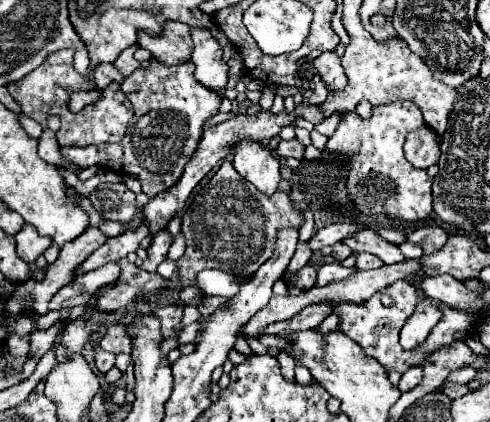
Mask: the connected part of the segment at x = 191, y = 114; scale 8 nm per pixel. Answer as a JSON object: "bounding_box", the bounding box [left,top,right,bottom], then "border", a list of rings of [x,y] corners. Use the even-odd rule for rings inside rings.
{"bounding_box":[60,60,220,198],"border":[[[150,60],[146,70],[134,70],[120,86],[134,108],[126,136],[118,144],[66,146],[60,152],[66,160],[72,160],[82,170],[88,166],[102,166],[106,170],[122,170],[130,176],[136,176],[142,184],[142,192],[148,198],[154,198],[180,180],[186,162],[200,142],[206,120],[218,114],[220,96],[208,92],[208,88],[194,78],[192,62],[168,68]]]}

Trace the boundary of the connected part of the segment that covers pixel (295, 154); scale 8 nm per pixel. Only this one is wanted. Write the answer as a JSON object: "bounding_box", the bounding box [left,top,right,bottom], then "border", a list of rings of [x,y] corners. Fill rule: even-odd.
{"bounding_box":[276,140,304,160],"border":[[[280,140],[280,144],[276,146],[276,154],[282,156],[282,158],[298,158],[298,160],[302,160],[304,146],[298,140]]]}

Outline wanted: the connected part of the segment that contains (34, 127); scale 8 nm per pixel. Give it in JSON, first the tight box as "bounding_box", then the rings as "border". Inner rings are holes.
{"bounding_box":[20,114,42,138],"border":[[[20,114],[20,124],[24,126],[24,130],[26,130],[32,138],[40,138],[40,134],[42,134],[42,126],[40,126],[36,120],[26,118],[26,116],[22,116],[22,114]]]}

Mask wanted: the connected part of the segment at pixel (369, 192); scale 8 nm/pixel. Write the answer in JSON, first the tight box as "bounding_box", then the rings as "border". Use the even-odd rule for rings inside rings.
{"bounding_box":[326,100,432,222],"border":[[[398,100],[394,104],[384,104],[384,106],[372,108],[370,118],[360,118],[356,114],[356,110],[340,112],[340,118],[342,120],[340,120],[334,136],[328,140],[326,148],[332,152],[342,152],[348,158],[352,158],[350,176],[348,176],[348,192],[350,192],[354,204],[358,206],[358,210],[362,214],[388,214],[402,222],[416,222],[416,220],[424,220],[426,216],[430,216],[430,212],[432,212],[432,178],[428,176],[426,170],[414,168],[404,158],[404,150],[402,150],[406,134],[414,128],[424,126],[420,108],[416,104],[412,104],[410,100]]]}

